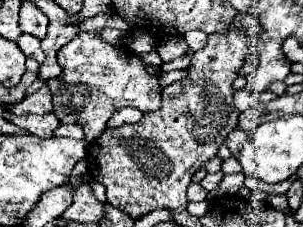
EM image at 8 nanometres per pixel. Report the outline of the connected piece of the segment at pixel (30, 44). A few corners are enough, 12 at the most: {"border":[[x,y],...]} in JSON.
{"border":[[20,35],[18,47],[26,57],[44,63],[46,55],[40,39],[34,35]]}

